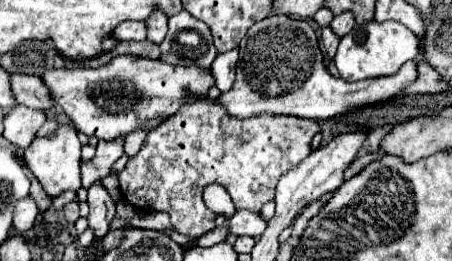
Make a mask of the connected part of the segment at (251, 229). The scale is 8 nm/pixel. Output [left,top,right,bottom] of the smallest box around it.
[215,210,267,236]

